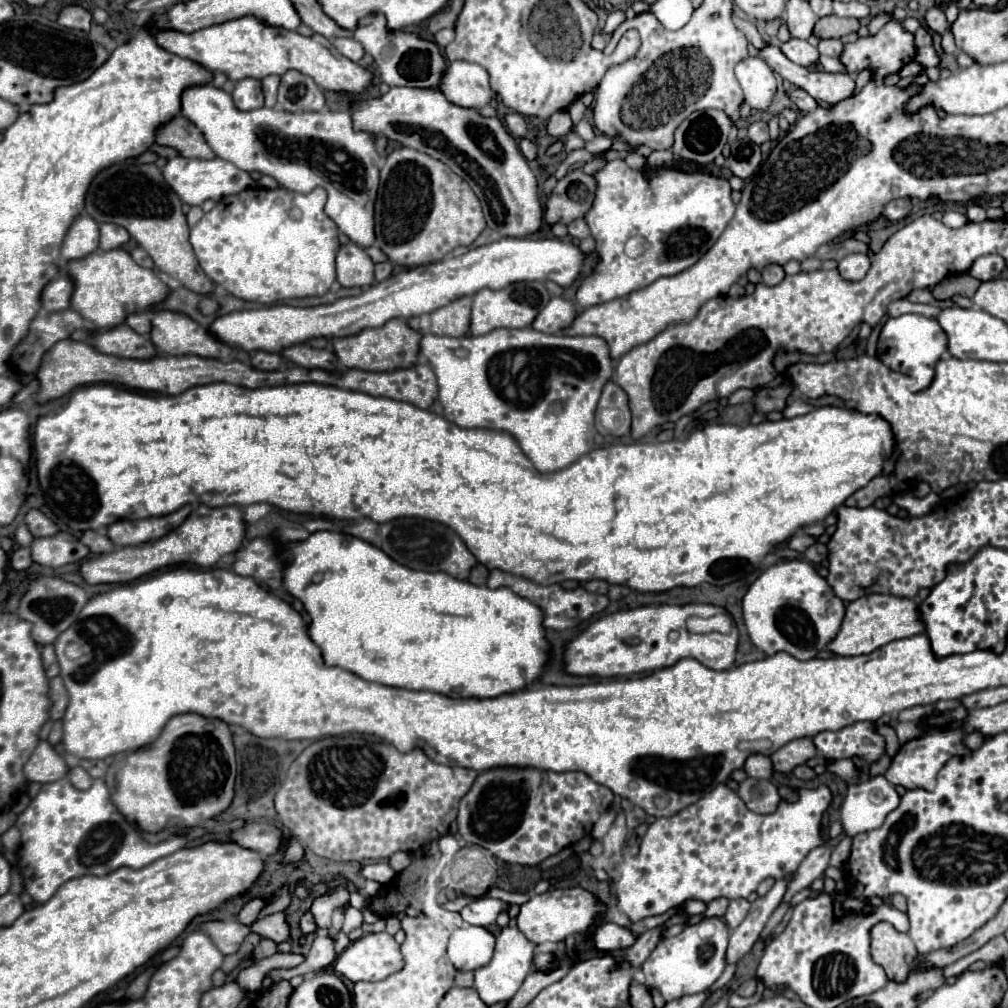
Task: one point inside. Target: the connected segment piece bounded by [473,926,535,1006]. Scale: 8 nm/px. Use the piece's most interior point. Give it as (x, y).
(497, 981)

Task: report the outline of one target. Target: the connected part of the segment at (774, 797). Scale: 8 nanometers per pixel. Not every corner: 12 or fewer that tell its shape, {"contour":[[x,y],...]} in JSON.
{"contour":[[745,778],[737,794],[757,814],[781,800],[771,780]]}

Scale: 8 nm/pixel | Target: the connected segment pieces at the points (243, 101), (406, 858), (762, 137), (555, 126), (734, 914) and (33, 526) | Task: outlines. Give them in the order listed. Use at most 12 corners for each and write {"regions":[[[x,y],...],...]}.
{"regions":[[[243,78],[235,84],[233,102],[239,110],[263,106],[261,82]],[[399,851],[387,860],[395,872],[411,864],[411,855]],[[765,122],[749,126],[749,138],[755,144],[769,140],[769,126]],[[567,110],[555,112],[547,122],[553,138],[575,130]],[[745,898],[731,900],[725,912],[729,928],[743,922],[749,912]],[[29,510],[25,524],[29,532],[53,536],[59,528],[39,510]]]}

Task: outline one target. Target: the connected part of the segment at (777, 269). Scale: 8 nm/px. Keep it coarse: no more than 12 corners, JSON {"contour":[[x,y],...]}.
{"contour":[[779,264],[765,266],[763,282],[775,286],[785,278]]}

